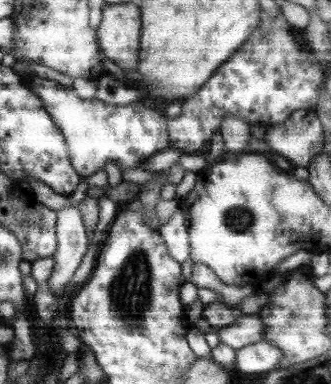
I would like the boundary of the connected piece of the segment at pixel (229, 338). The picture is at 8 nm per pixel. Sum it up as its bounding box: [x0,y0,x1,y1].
[219,313,265,349]

